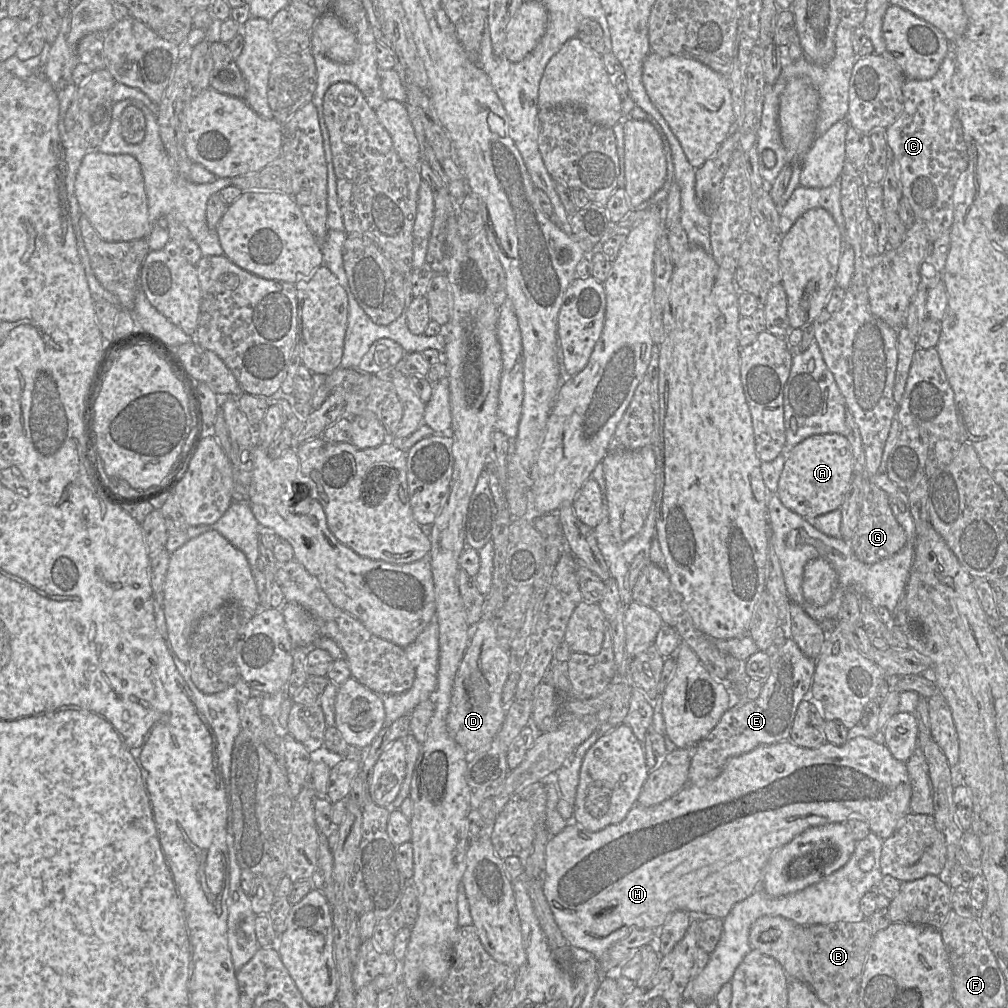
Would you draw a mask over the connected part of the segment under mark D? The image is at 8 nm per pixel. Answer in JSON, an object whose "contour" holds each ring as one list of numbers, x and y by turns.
{"contour":[[482,619,471,634,468,647,457,669,447,715,447,727,468,754,486,748,496,738,506,716,503,687,510,674,508,651,500,646,493,619]]}

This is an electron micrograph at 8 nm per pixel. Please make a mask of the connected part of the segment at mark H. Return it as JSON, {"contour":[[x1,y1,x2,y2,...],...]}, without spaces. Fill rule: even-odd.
{"contour":[[857,736,837,746,825,742,815,749,796,745,791,740,772,745,764,745,734,757,728,761,721,774,704,786,687,785,676,795,651,807,635,805,618,824,590,832,573,821,557,835,551,836,545,849,545,870,542,883,543,894,561,933,569,944,590,953,595,959,601,958,617,941,625,938,635,929,658,930,672,913,678,910,689,911,694,915,724,919,732,907,762,888,763,873,771,855,781,846,790,842,805,830,830,823,845,823,856,817,867,821,870,831,880,839,889,838,901,818,910,813,912,788,906,762,895,759,885,744,877,744,871,737]]}

